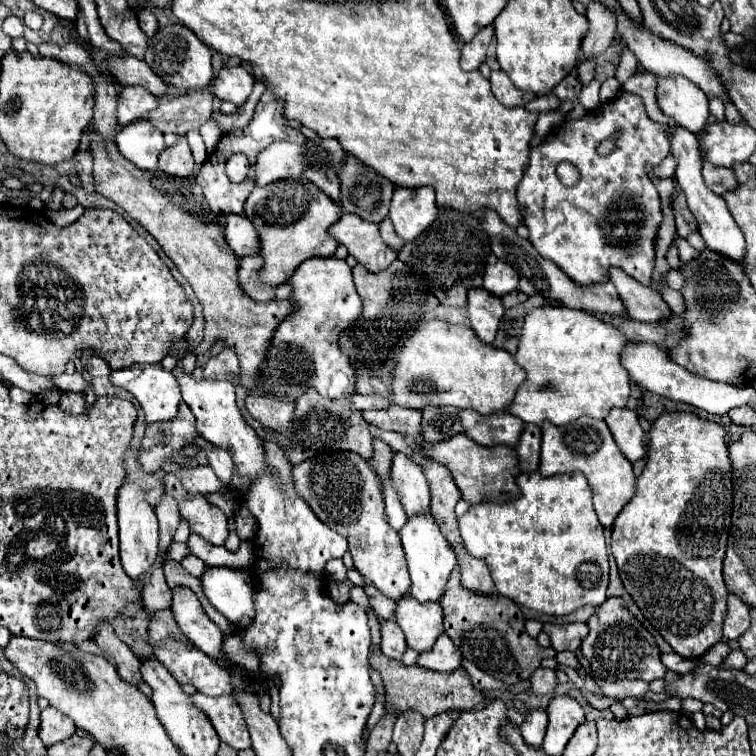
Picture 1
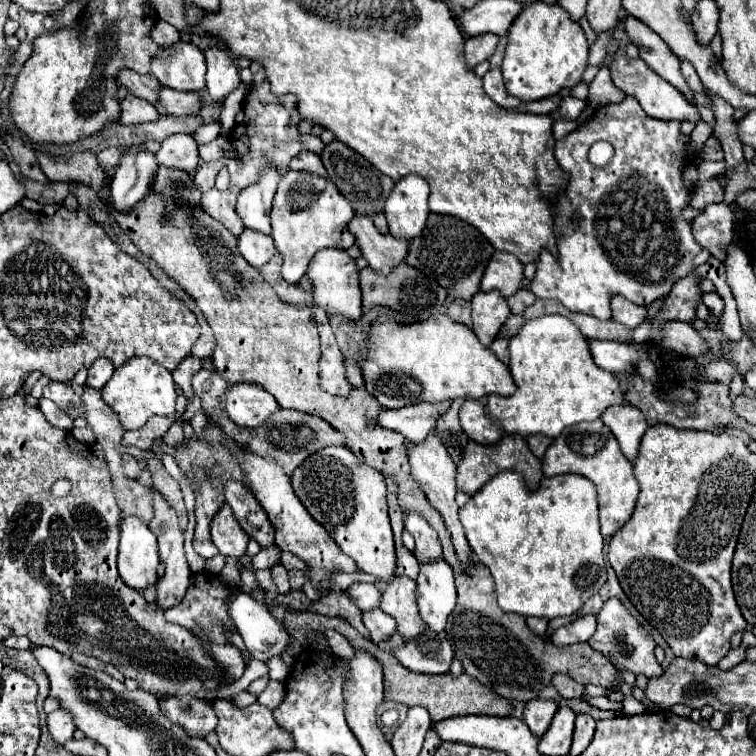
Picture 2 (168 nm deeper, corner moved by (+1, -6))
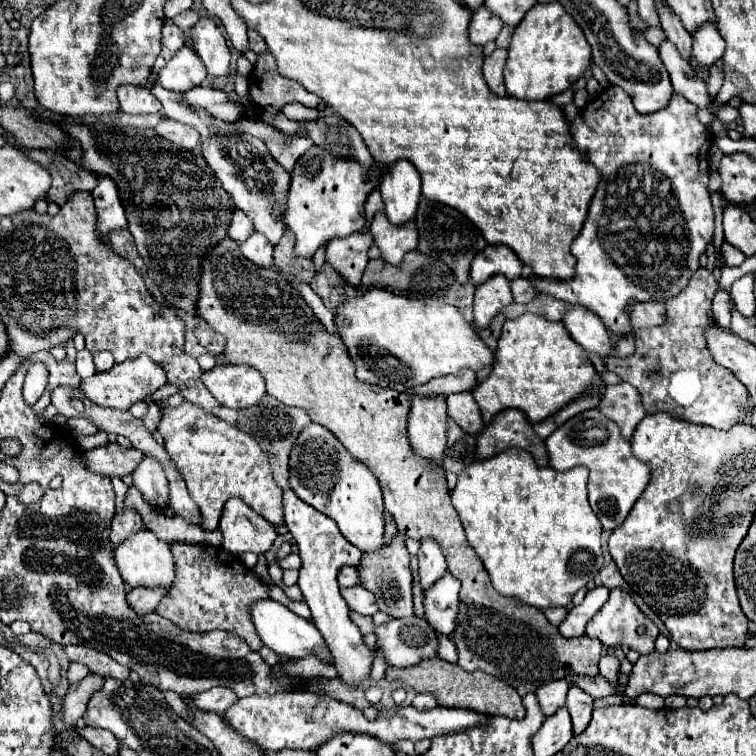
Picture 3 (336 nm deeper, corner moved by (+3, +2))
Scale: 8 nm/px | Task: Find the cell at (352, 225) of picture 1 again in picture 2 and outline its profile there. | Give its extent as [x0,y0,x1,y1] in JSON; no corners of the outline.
[350,217,410,275]

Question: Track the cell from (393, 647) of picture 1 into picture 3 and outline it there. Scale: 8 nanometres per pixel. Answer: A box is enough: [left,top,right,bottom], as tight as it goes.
[342,585,380,617]

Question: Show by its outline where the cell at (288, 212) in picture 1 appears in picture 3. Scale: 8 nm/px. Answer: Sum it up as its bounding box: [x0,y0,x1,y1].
[280,145,376,257]

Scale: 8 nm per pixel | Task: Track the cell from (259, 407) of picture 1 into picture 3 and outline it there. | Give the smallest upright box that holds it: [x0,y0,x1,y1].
[202,365,266,409]

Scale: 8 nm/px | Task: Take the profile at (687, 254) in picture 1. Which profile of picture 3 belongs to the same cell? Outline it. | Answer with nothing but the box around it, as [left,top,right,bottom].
[606,267,748,429]

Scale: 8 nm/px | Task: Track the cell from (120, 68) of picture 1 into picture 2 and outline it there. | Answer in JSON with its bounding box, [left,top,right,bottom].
[160,87,200,115]

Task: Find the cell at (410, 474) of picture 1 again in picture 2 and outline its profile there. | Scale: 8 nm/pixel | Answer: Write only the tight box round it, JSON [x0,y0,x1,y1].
[404,513,442,563]

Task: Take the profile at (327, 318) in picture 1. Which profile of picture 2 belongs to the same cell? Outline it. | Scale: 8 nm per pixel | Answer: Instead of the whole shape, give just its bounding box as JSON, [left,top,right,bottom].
[308,249,362,319]

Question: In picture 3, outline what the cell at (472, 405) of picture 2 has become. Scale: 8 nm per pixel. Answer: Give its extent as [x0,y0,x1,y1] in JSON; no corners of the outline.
[446,391,484,435]

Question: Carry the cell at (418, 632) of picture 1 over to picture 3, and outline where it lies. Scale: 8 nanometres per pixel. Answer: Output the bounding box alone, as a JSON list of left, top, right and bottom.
[360,533,414,619]

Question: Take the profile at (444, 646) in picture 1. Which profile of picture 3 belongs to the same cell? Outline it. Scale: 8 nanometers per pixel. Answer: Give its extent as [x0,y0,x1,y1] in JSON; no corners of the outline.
[376,617,438,667]

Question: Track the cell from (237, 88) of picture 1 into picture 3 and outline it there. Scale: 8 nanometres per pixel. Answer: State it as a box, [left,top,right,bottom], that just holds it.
[190,17,230,79]

